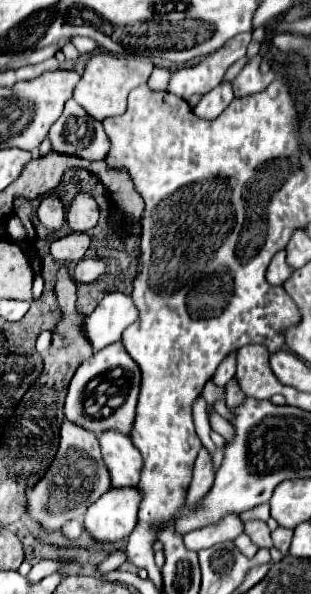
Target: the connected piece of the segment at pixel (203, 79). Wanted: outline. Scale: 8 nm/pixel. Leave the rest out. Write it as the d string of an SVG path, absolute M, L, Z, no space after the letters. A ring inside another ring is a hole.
M241 33L233 39L229 39L227 45L223 45L209 57L201 59L199 63L175 71L167 91L171 91L183 99L189 99L191 95L205 95L207 91L211 91L213 87L217 87L223 81L227 69L237 59L245 57L247 45L251 40L251 33Z

